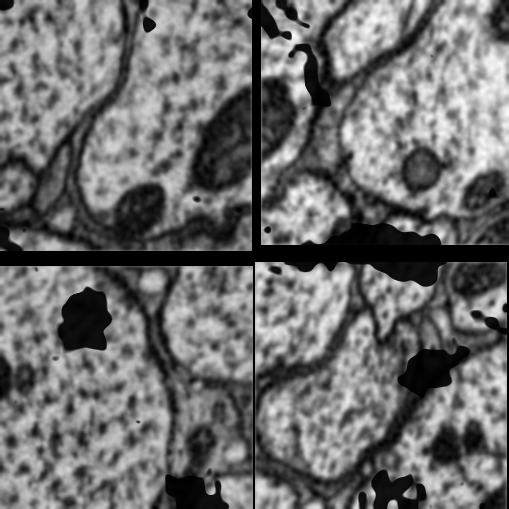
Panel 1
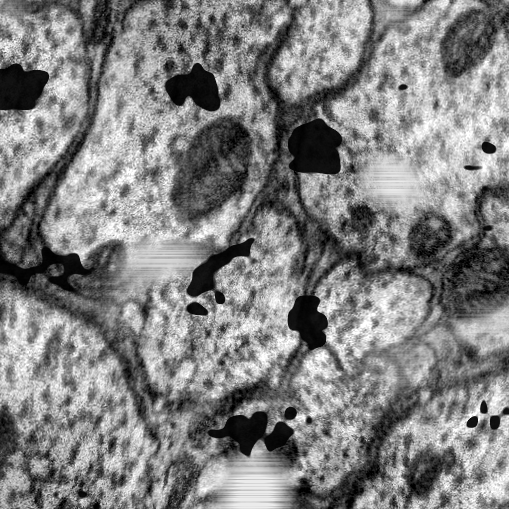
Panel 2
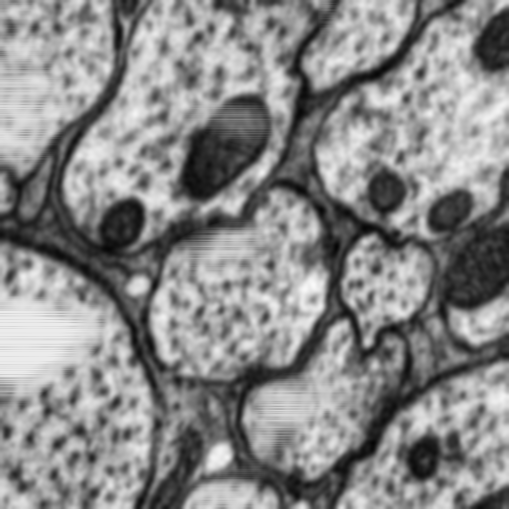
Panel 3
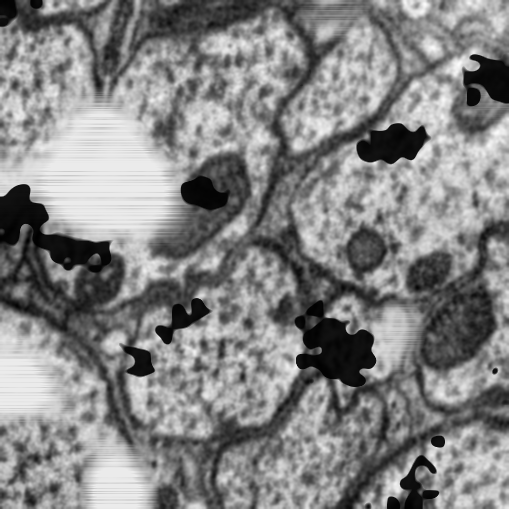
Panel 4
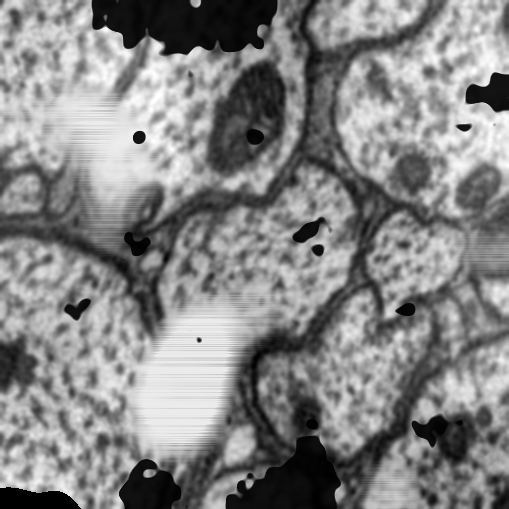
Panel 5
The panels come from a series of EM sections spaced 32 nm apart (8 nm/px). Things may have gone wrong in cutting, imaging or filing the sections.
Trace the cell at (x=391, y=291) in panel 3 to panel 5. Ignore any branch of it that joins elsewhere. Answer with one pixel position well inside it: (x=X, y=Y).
(x=411, y=260)

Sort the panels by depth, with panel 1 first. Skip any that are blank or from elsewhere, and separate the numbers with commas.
1, 4, 3, 5, 2

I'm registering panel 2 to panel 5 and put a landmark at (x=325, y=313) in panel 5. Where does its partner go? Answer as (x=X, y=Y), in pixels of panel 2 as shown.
(x=290, y=370)

